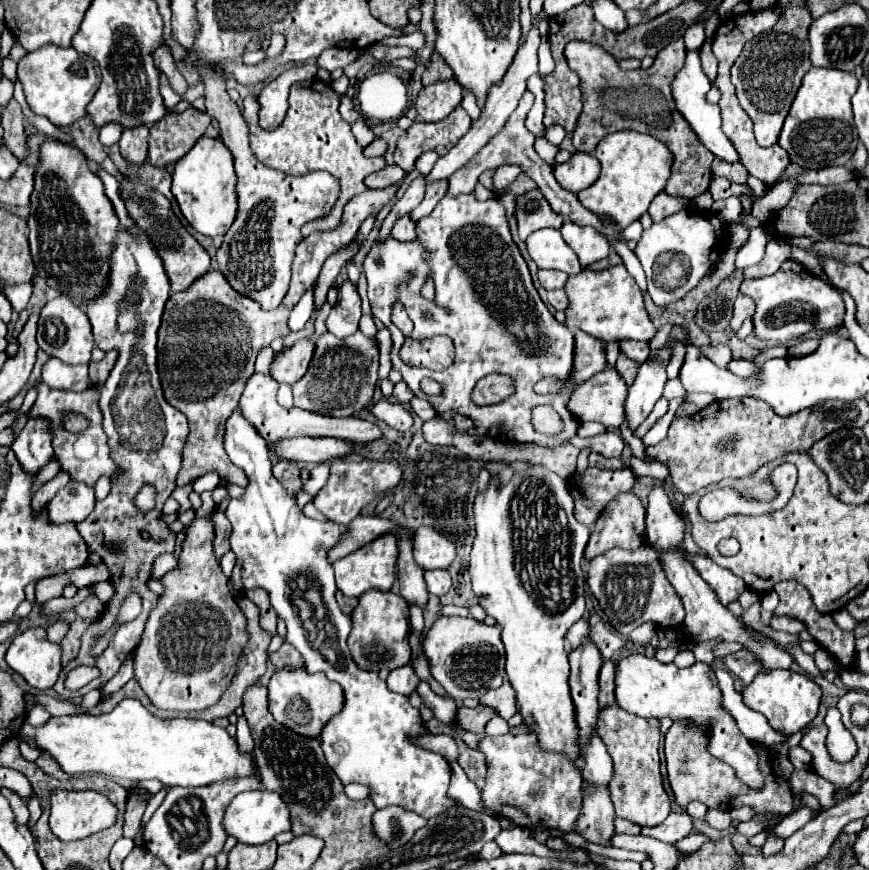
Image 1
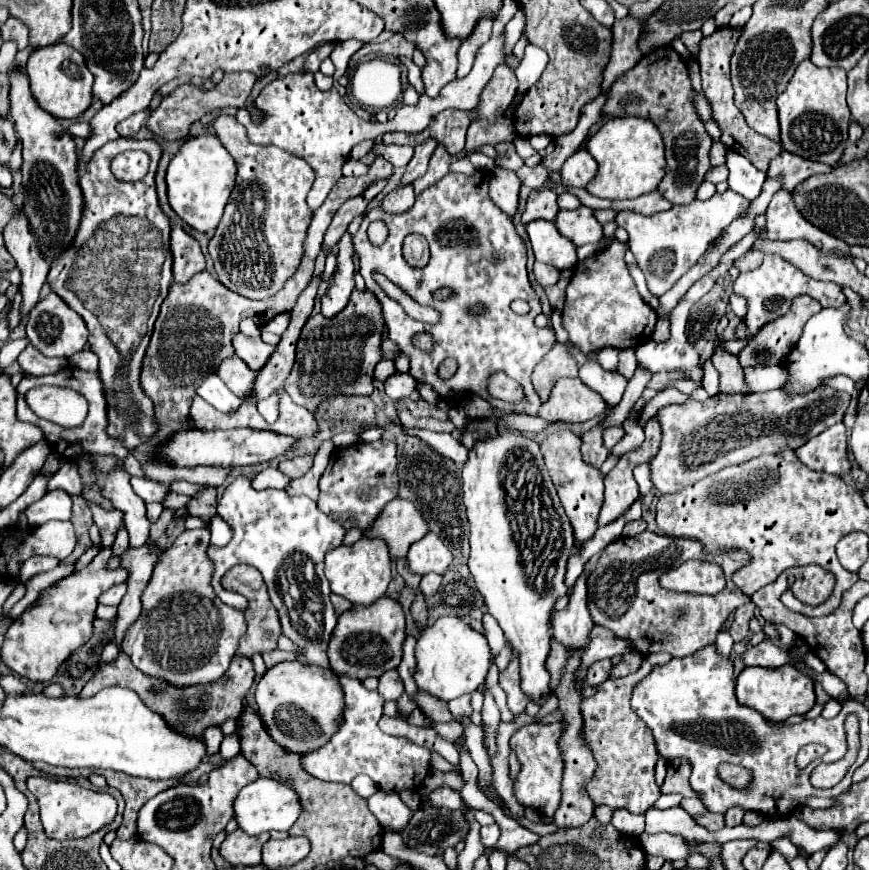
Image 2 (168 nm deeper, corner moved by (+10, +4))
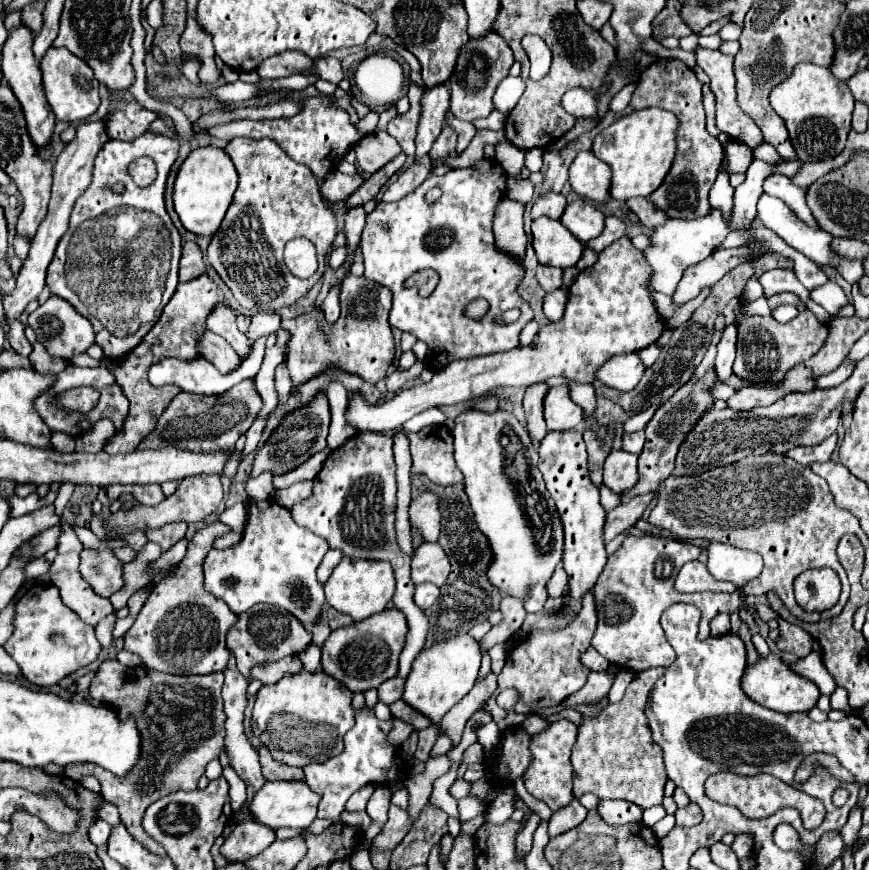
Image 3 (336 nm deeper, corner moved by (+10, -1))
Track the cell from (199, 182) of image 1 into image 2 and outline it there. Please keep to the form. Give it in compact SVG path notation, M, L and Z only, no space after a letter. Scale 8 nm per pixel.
M201 135L185 141L167 167L167 195L173 211L193 229L213 231L223 215L235 185L235 163L215 135Z

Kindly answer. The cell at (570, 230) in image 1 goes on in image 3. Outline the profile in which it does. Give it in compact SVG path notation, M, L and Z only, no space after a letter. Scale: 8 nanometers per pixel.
M573 200L567 204L561 222L575 238L587 244L591 238L597 238L603 232L605 214L585 200Z

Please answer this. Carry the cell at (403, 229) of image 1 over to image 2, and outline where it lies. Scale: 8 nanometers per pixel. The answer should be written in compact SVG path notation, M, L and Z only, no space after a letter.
M397 187L395 191L391 191L381 207L383 211L391 211L393 215L399 215L403 211L409 211L411 209L411 203L415 203L415 193L413 193L413 187Z

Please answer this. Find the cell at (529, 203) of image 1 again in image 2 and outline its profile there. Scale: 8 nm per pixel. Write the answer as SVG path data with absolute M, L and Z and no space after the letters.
M533 191L527 199L525 211L521 215L523 223L535 221L535 219L545 219L545 221L553 221L557 215L559 207L557 207L557 195L553 191Z

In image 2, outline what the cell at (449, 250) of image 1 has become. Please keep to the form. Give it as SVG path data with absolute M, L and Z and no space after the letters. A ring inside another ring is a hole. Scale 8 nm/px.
M477 171L473 177L467 177L467 175L461 175L461 173L449 173L445 175L439 183L427 187L415 201L415 205L403 213L403 215L389 215L385 213L381 207L377 209L371 209L357 235L353 237L353 243L355 243L355 253L359 255L359 273L363 275L365 283L367 283L367 289L379 299L379 305L383 307L383 319L385 319L385 327L387 327L387 335L389 339L397 345L397 349L409 357L409 371L411 377L417 381L417 383L429 383L433 387L433 391L451 401L453 397L453 405L461 405L463 399L467 399L469 395L479 395L481 399L489 401L493 407L497 409L507 409L507 411L517 411L517 413L527 413L531 417L537 417L537 409L543 405L539 395L535 393L533 385L531 385L531 373L535 369L535 365L543 359L543 355L547 351L551 351L551 347L555 345L555 331L553 327L537 327L535 325L535 317L541 313L541 305L539 305L539 297L537 293L533 291L529 279L527 279L527 251L525 251L525 243L523 239L517 235L513 223L511 223L511 217L509 215L503 215L503 211L499 211L499 207L495 207L495 203L491 203L491 197L487 195L487 187L489 187L489 171ZM373 221L383 221L389 229L389 237L387 241L381 245L381 247L373 247L367 239L367 227L373 223ZM409 233L419 233L423 235L427 241L429 241L429 247L431 247L431 259L429 259L429 265L425 269L411 269L407 265L407 261L403 259L401 255L401 245L403 245L403 239L405 235ZM373 271L381 271L383 275L387 275L395 285L399 285L407 295L411 295L419 305L429 305L433 307L435 311L439 311L441 319L439 323L435 325L429 325L429 323L421 323L421 321L415 321L411 319L403 307L399 303L395 303L391 297L387 297L381 287L373 281L371 273ZM443 287L449 287L453 293L451 297L447 299L435 299L435 291L443 289ZM515 299L525 299L529 303L529 313L527 315L517 315L511 311L511 301ZM475 305L481 305L483 307L483 313L473 313L473 307ZM417 331L431 331L433 333L433 339L435 339L435 349L431 353L425 353L425 351L419 351L419 349L413 349L411 345L411 335L417 333ZM445 357L453 357L457 359L459 363L459 369L455 373L455 377L451 377L449 381L443 381L437 377L437 367L439 363L445 359ZM493 371L505 371L511 379L515 379L517 383L521 383L521 387L525 389L525 395L527 395L527 401L521 405L521 403L505 403L505 401L499 401L499 399L493 399L487 389L485 389L485 381L487 377L493 373Z

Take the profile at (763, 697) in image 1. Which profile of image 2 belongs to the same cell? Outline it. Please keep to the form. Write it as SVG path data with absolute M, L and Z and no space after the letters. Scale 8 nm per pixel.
M745 667L737 677L737 701L745 707L751 707L765 715L767 721L779 723L789 719L791 715L805 715L815 705L813 681L805 677L795 667L777 667L777 669L763 669L763 667Z

